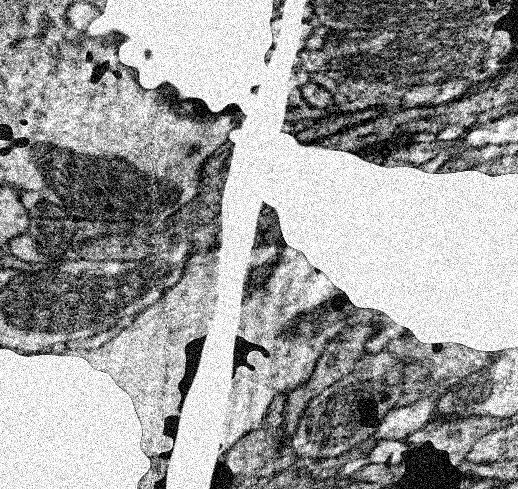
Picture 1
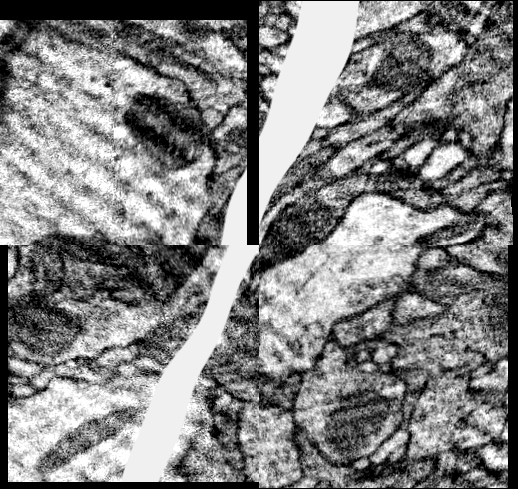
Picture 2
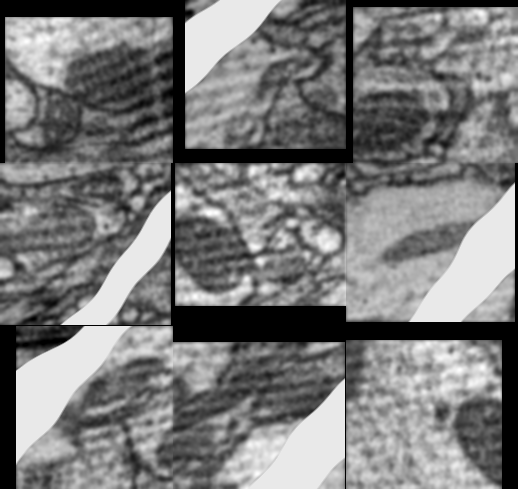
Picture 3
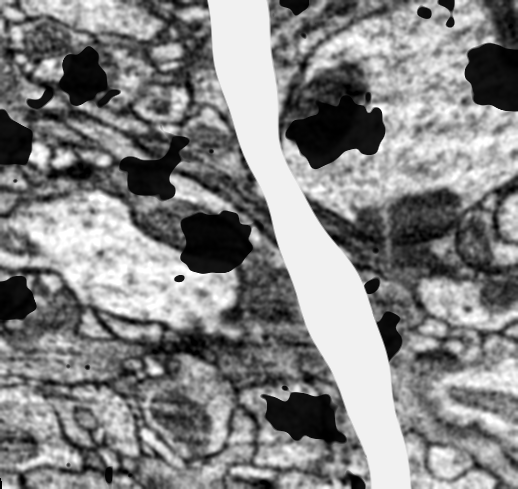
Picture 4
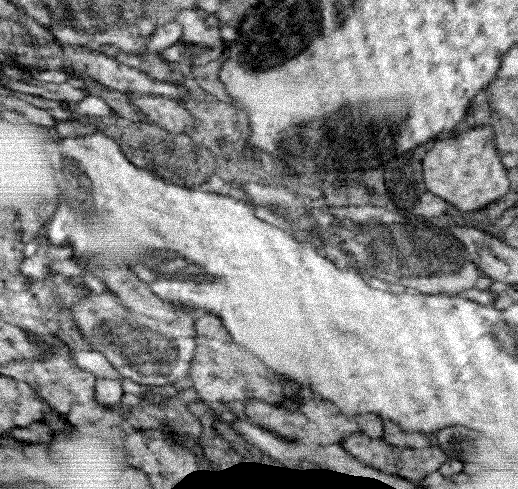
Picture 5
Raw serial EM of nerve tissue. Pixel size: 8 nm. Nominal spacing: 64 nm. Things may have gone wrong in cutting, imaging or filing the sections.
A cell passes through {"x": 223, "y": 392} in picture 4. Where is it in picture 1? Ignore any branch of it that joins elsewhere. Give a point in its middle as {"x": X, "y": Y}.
{"x": 333, "y": 424}

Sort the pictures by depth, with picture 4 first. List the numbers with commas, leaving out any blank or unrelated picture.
4, 2, 3, 5, 1

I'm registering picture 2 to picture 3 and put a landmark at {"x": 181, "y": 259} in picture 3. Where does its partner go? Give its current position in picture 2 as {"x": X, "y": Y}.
{"x": 135, "y": 138}

